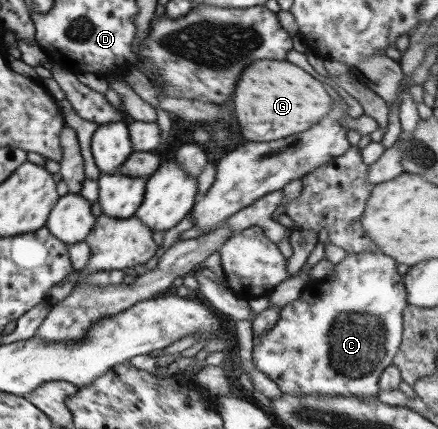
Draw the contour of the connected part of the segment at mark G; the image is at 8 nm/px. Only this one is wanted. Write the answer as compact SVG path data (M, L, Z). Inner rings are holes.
M253 61L239 77L233 93L233 111L239 129L249 141L273 141L301 133L327 115L331 99L323 85L287 61Z

